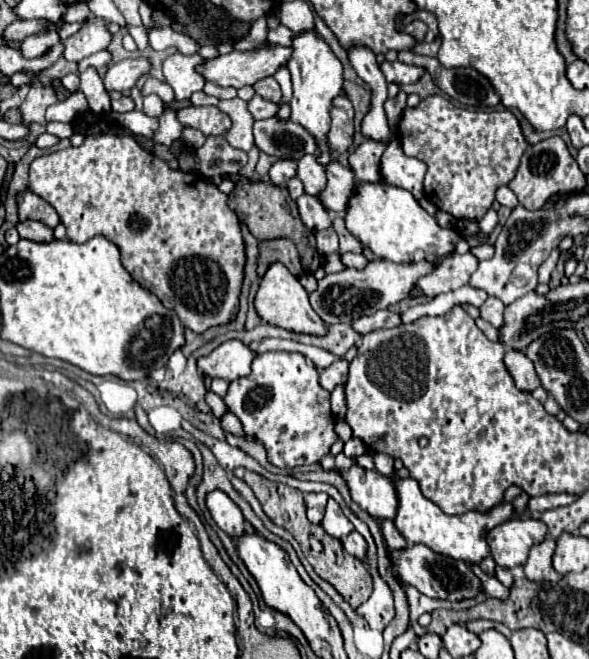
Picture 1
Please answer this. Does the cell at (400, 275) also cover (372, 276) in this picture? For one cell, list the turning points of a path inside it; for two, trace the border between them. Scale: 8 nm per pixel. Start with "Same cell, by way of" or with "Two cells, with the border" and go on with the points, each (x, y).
Same cell, by way of (386, 275)

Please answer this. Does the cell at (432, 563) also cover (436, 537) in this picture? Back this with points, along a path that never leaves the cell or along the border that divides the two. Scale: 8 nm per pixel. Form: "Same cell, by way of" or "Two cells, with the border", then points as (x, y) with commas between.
Two cells, with the border (410, 546), (423, 544), (431, 548), (436, 554), (442, 554), (443, 557), (454, 558), (454, 560), (464, 561), (466, 564), (471, 565)

